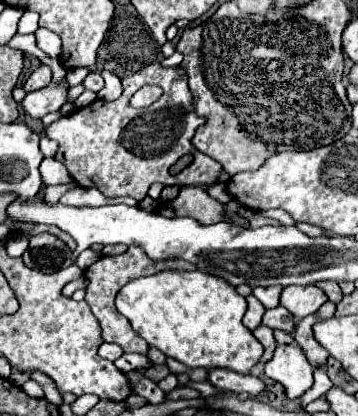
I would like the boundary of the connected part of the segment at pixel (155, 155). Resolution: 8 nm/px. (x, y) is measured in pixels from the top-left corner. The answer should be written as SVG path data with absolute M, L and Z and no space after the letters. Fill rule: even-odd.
M154 63L154 65L142 67L138 73L130 75L130 77L124 77L122 89L124 89L124 93L116 101L108 103L102 99L96 99L92 105L76 109L74 113L64 115L58 121L54 121L52 125L44 127L44 135L58 141L60 147L58 147L56 159L66 165L74 183L78 183L80 187L96 187L106 197L128 195L128 197L134 197L136 201L142 201L146 197L152 183L178 185L178 187L180 185L208 187L208 185L216 183L222 167L192 145L194 131L204 121L196 113L190 113L192 109L190 109L190 91L186 89L186 73L182 73L180 67L176 67L176 71L174 71L174 67L160 67L158 63ZM146 85L158 85L158 87L162 87L164 93L160 95L158 101L154 101L148 107L142 107L142 109L132 107L130 105L132 95L140 87L146 87Z

